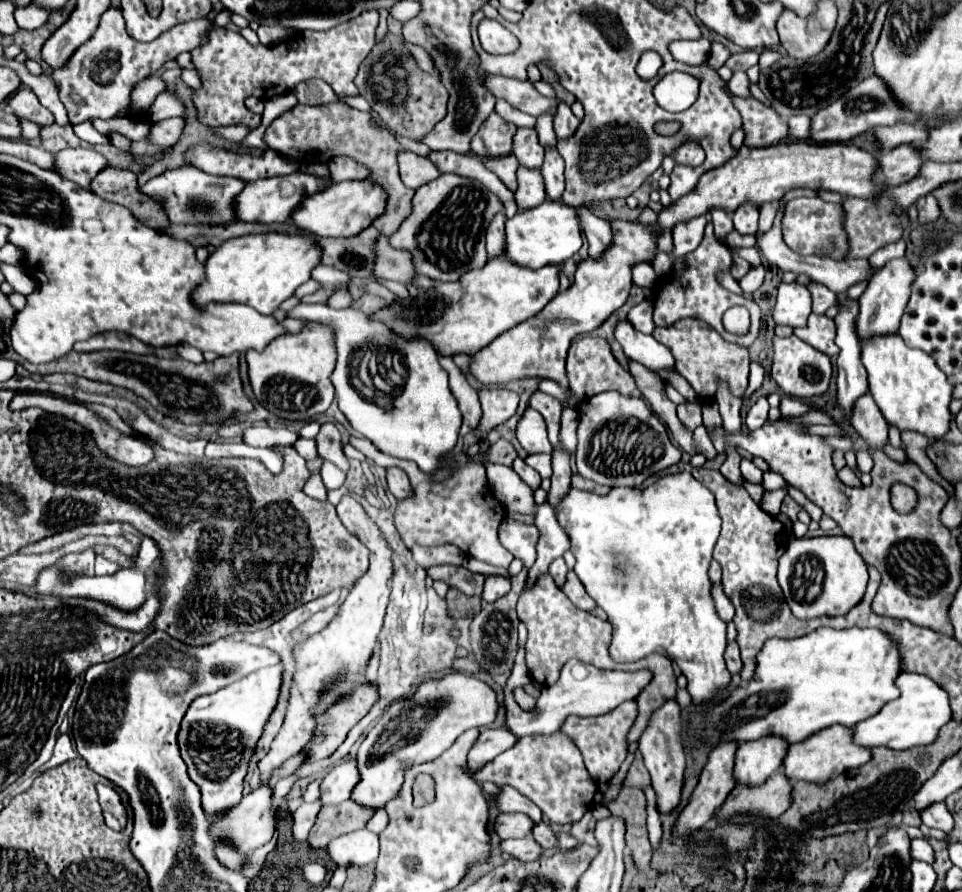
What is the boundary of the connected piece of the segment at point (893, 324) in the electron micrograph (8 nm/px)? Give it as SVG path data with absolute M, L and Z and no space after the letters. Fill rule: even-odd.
M900 258L900 260L890 260L886 266L882 266L872 280L868 282L868 288L864 290L864 294L860 296L858 304L860 304L860 314L856 320L856 330L858 336L864 342L868 342L872 336L888 336L888 334L896 334L900 328L900 318L904 314L906 302L910 298L910 284L914 282L914 270L908 264L908 260Z

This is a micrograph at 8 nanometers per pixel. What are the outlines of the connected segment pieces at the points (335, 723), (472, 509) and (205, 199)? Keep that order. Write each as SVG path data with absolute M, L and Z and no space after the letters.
M360 682L354 692L350 692L350 702L342 706L332 706L330 710L316 716L316 728L310 740L310 754L314 762L328 758L344 742L346 734L368 714L368 710L378 702L378 688L372 682Z
M464 452L456 456L456 460L462 464L462 468L448 480L434 484L430 476L424 476L414 462L390 458L384 454L384 468L396 466L404 470L414 486L414 496L404 502L398 502L394 524L408 548L412 548L414 544L424 544L424 546L454 544L462 552L478 560L484 560L492 566L508 568L514 556L498 540L498 524L502 520L502 514L494 506L496 498L488 486L486 470L480 464L466 464L468 456Z
M196 166L166 170L148 180L140 190L152 198L160 198L168 218L176 224L224 224L232 220L232 198L244 188L242 180L226 176L210 176Z

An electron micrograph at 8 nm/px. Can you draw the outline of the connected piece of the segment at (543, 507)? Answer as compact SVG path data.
M546 502L538 506L534 524L540 528L542 538L540 538L540 546L538 546L538 560L534 562L532 570L528 572L528 582L526 582L524 590L532 590L538 582L538 578L548 572L548 566L552 564L552 560L560 558L566 550L570 549L570 539L564 534L564 530L560 530L556 516Z

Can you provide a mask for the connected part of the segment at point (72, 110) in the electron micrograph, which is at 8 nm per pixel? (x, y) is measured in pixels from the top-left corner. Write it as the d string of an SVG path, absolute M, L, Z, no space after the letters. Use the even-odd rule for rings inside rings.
M110 6L102 14L94 36L82 44L64 66L52 70L54 82L60 84L60 100L68 110L70 124L78 124L88 118L110 120L116 118L118 112L132 112L134 86L154 74L166 61L176 58L180 52L194 50L208 26L210 20L190 20L160 34L152 42L136 42L124 30L122 12Z

